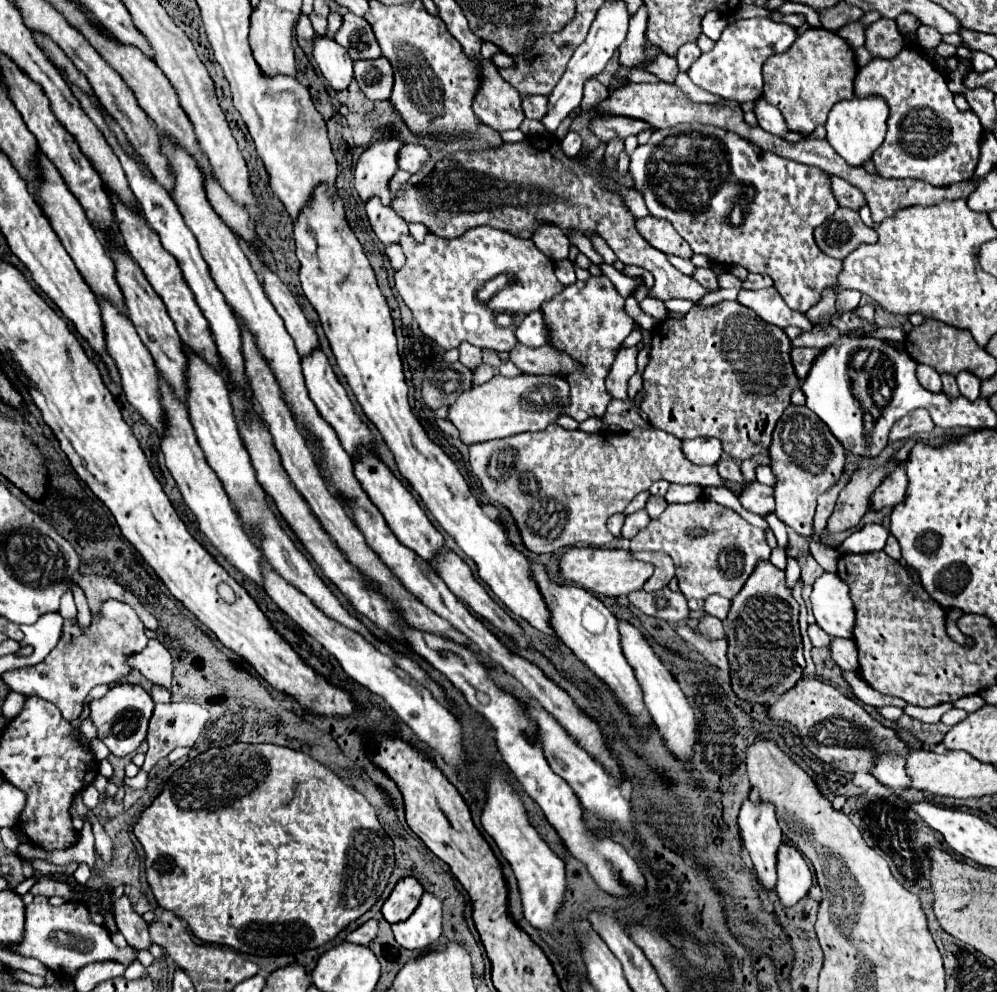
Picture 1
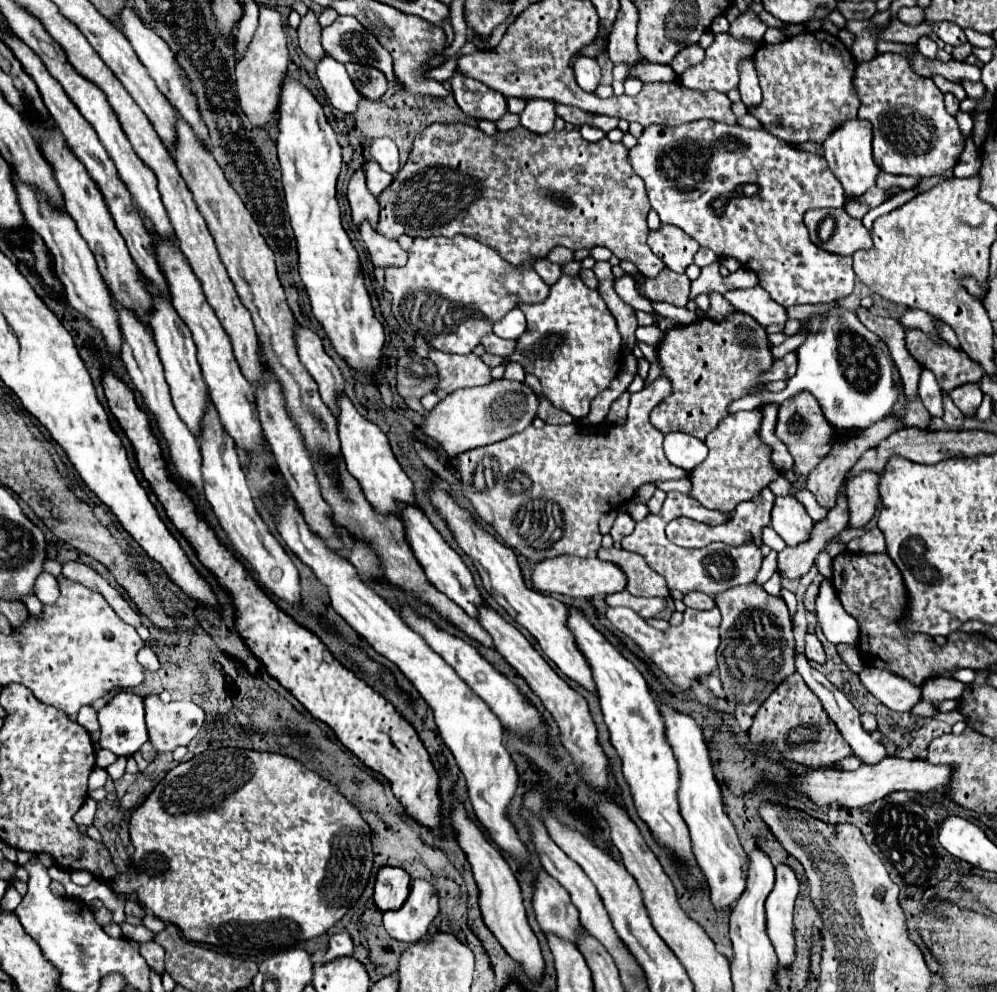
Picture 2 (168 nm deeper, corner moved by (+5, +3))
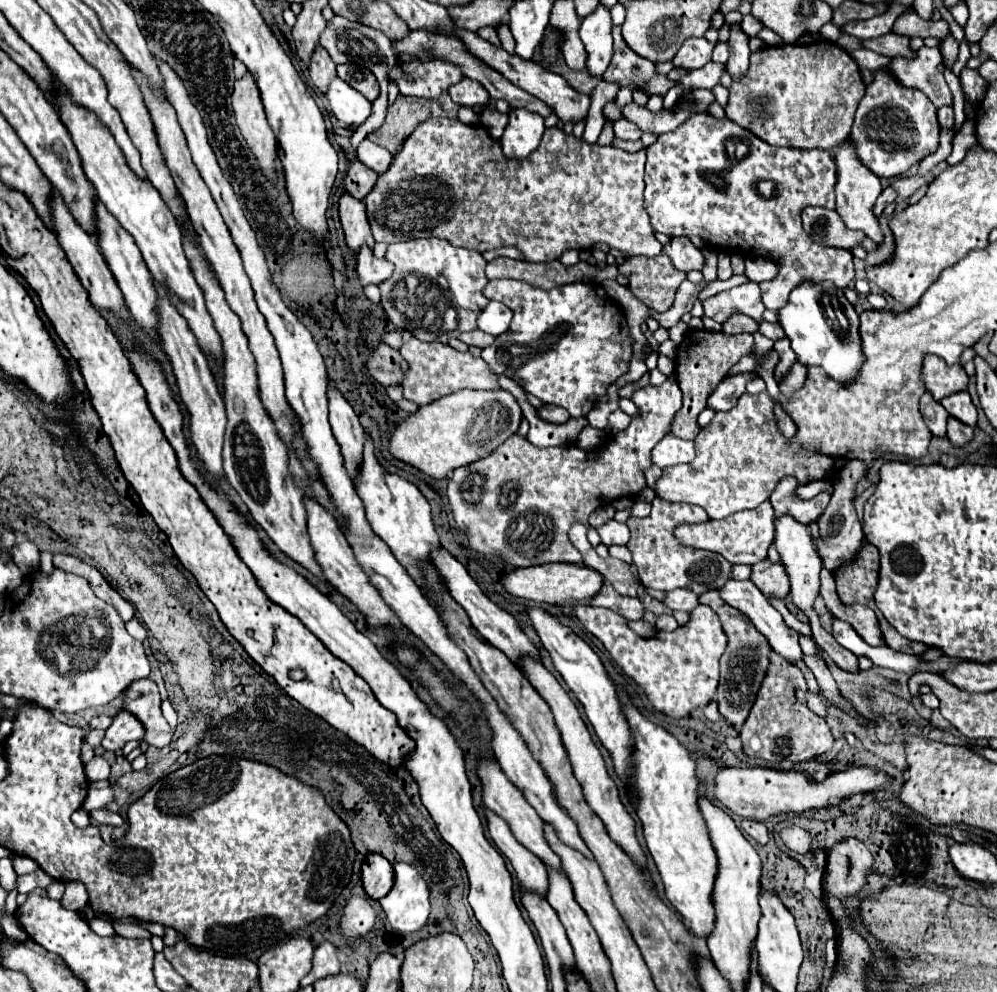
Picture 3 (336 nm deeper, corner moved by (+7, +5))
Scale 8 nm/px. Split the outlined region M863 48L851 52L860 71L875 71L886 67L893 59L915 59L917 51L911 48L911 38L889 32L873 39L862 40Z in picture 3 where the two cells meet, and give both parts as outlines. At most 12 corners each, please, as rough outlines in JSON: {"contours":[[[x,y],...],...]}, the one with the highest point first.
{"contours":[[[889,32],[862,40],[865,49],[893,59],[915,59],[911,38]],[[871,49],[851,52],[860,71],[875,71],[892,61]]]}

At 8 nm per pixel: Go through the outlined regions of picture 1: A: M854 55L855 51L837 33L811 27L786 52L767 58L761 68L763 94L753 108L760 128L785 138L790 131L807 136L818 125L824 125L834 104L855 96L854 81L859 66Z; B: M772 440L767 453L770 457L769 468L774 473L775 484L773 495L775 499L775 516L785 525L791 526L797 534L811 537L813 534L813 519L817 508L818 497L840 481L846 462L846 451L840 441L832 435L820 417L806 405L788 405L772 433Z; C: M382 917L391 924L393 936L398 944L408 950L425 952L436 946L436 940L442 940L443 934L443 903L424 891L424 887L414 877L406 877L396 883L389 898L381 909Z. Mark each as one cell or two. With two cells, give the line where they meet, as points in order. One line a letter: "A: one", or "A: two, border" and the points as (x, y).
A: two, border (762, 97), (779, 111), (786, 125), (791, 130)
B: one
C: two, border (424, 891), (413, 912), (402, 921), (391, 925)

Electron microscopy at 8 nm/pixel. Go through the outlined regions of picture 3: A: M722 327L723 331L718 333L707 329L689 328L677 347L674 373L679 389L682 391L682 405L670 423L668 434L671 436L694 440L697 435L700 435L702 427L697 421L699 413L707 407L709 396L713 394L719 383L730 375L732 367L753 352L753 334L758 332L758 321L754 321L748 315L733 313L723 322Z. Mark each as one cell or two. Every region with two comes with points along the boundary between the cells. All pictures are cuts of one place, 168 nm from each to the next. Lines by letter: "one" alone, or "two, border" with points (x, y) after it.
A: two, border (722, 332), (728, 334), (750, 332), (752, 334)

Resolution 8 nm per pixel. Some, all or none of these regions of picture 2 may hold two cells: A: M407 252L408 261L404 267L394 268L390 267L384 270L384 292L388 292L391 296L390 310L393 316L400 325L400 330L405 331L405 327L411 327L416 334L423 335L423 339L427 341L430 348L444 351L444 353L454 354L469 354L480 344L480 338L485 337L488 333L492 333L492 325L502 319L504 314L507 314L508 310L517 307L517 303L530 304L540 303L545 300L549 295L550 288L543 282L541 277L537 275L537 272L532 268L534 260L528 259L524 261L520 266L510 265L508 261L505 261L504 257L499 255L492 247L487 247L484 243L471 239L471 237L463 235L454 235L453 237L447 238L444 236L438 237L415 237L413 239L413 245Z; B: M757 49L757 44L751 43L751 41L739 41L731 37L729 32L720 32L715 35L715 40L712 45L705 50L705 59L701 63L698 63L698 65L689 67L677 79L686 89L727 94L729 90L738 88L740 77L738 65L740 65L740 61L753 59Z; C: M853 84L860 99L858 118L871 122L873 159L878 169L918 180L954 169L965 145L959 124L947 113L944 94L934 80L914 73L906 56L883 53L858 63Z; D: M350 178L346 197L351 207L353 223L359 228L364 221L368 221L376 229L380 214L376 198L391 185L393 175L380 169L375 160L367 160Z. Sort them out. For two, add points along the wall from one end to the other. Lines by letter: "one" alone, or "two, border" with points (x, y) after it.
A: one
B: one
C: one
D: two, border (362, 168), (366, 188), (375, 198)

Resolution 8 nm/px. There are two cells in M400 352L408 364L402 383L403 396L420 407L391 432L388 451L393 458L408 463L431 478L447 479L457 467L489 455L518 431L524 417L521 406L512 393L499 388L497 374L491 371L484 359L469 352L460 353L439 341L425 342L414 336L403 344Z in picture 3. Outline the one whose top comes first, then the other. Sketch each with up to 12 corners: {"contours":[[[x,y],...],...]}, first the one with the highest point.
{"contours":[[[411,337],[403,396],[428,405],[460,389],[498,389],[487,362]],[[460,389],[391,432],[393,458],[447,479],[524,415],[505,389]]]}

